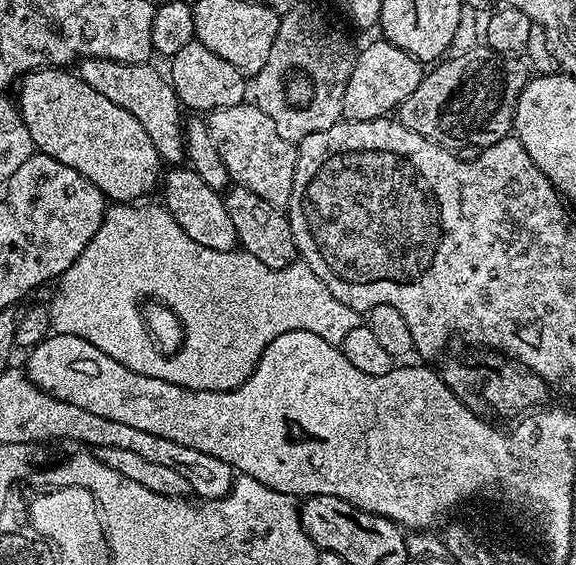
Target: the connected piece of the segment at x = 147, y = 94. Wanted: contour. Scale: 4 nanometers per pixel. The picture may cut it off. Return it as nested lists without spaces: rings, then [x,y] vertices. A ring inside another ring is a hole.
[[[85,58],[79,63],[78,73],[83,82],[90,84],[90,88],[94,88],[94,92],[102,92],[102,96],[106,96],[106,100],[118,104],[118,108],[126,108],[126,112],[130,112],[130,116],[134,116],[134,120],[138,120],[138,124],[142,124],[142,128],[146,128],[146,136],[150,136],[150,144],[154,144],[161,160],[165,163],[172,162],[168,164],[180,164],[185,161],[186,130],[182,125],[182,118],[180,122],[180,113],[182,113],[180,100],[176,97],[176,89],[172,87],[171,81],[165,75],[163,78],[152,67],[152,64],[143,62],[126,64],[105,58]]]

